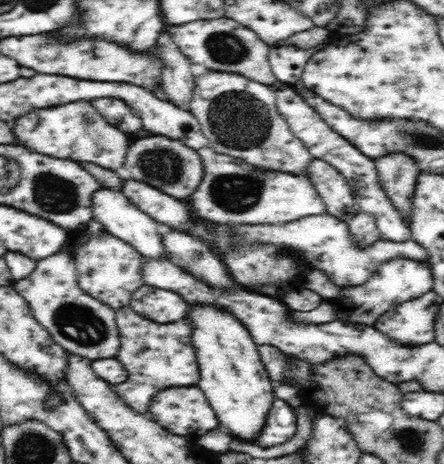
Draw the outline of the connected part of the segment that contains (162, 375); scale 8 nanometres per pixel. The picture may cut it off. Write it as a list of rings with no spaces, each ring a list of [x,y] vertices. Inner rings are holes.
[[[127,306],[116,311],[116,324],[121,339],[116,360],[127,369],[129,378],[125,382],[112,385],[112,389],[131,410],[151,419],[149,404],[158,392],[171,387],[190,387],[198,384],[200,369],[191,344],[194,326],[188,318],[162,324],[133,313],[130,306]]]

